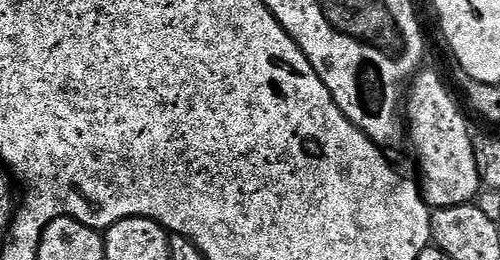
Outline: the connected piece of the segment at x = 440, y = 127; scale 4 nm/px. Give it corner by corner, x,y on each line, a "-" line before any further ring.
423,68
414,75
408,87
408,101
404,106
404,118
408,123
408,138
414,141
414,154
418,157
418,166
422,169
420,189
431,207
443,210
453,206
468,206
475,201
478,189
483,189
484,183
476,156
472,148
472,130
466,127
466,118
458,111
452,95
446,91
442,78
434,70

